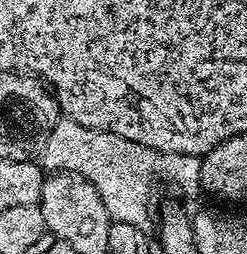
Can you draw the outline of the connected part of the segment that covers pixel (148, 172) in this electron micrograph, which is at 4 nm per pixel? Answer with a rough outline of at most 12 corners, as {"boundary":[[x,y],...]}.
{"boundary":[[58,119],[48,171],[94,183],[113,221],[154,229],[159,177],[200,184],[199,156]]}

